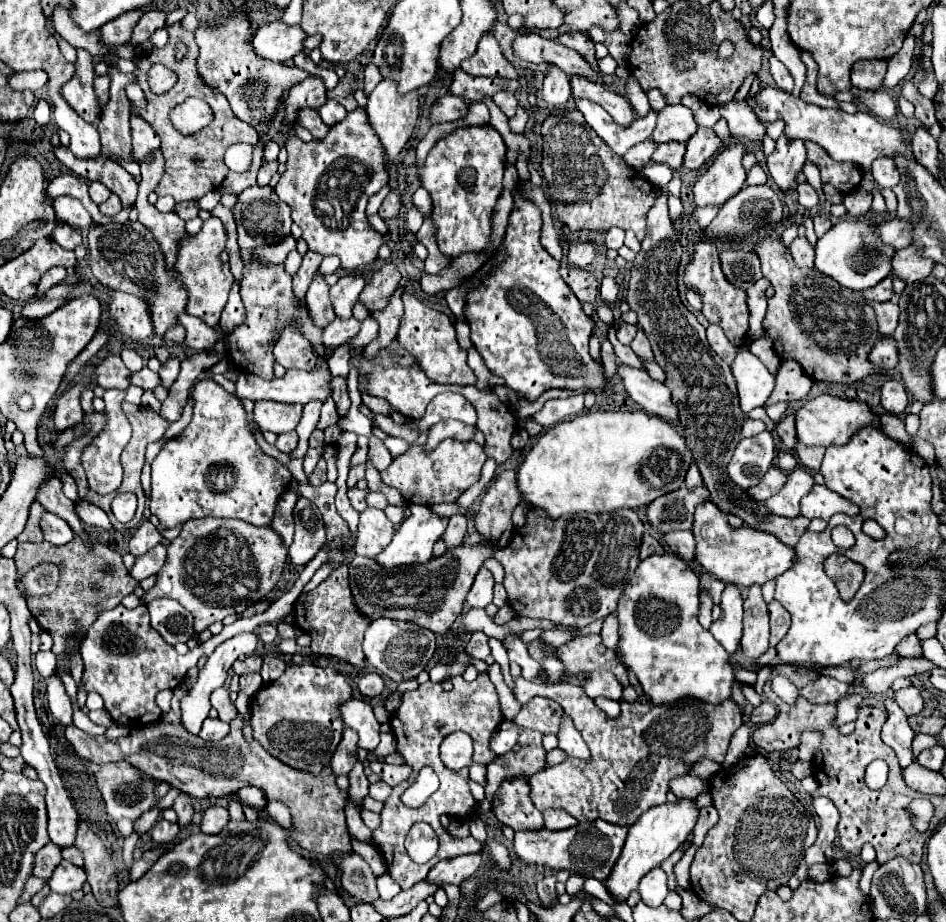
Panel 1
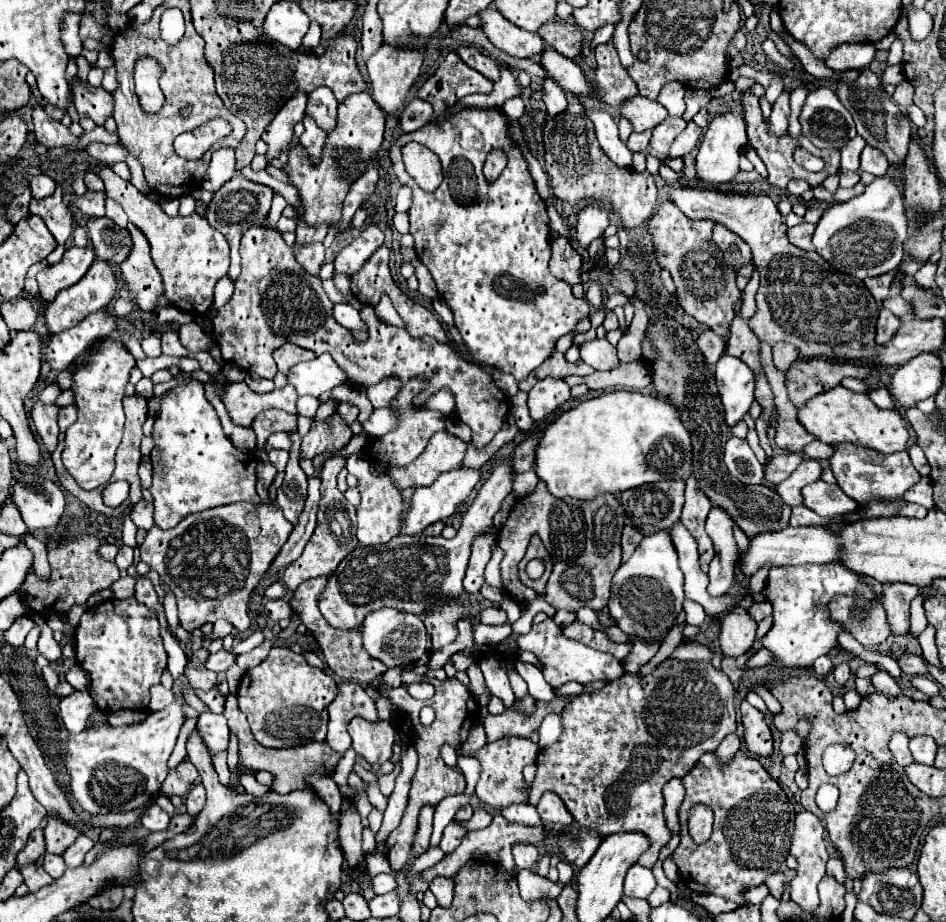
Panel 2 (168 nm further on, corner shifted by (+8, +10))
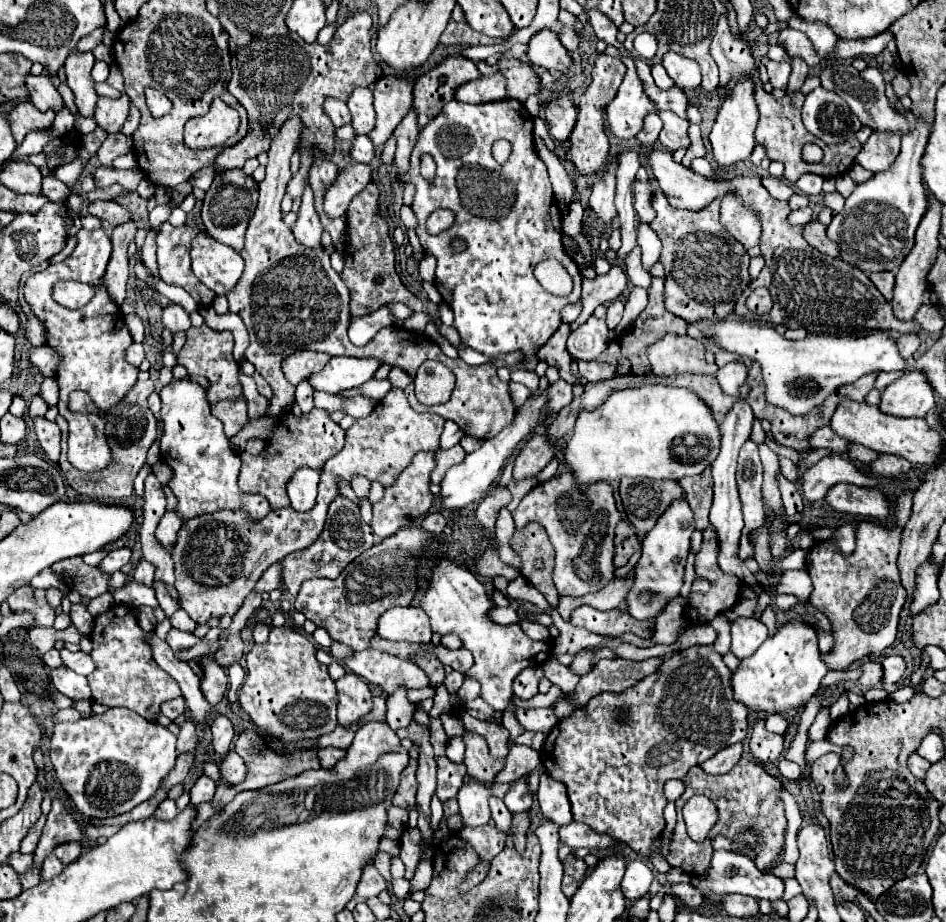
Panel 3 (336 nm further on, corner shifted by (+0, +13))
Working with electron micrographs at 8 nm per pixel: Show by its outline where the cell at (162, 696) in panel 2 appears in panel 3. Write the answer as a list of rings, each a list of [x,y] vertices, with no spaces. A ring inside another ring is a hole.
[[[182,696],[176,698],[176,700],[168,700],[168,702],[164,702],[164,706],[162,706],[162,714],[164,714],[166,718],[170,718],[172,722],[178,720],[184,712],[186,712],[186,704],[184,704],[184,698],[182,698]]]

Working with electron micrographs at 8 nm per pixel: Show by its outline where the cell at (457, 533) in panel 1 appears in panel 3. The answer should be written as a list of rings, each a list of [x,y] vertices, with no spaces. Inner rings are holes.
[[[434,512],[434,514],[428,514],[424,520],[422,520],[422,528],[432,532],[432,534],[442,534],[446,526],[446,518],[440,514],[440,512]]]

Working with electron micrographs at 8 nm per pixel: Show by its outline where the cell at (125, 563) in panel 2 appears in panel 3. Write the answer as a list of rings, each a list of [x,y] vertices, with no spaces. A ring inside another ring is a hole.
[[[118,548],[118,550],[112,550],[108,552],[108,556],[96,566],[100,572],[104,574],[114,574],[116,570],[120,570],[124,564],[130,562],[130,556],[132,556],[132,550],[130,548]]]

